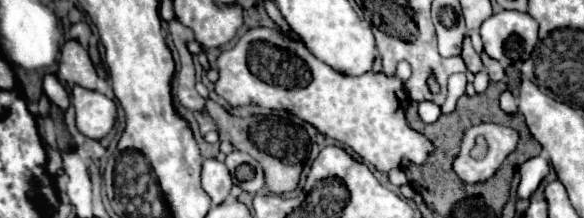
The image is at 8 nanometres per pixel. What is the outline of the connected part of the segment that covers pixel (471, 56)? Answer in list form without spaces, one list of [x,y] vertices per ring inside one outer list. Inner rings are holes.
[[[466,35],[464,37],[464,43],[462,43],[462,59],[464,59],[464,63],[466,63],[466,67],[468,67],[468,71],[472,71],[472,73],[478,73],[478,71],[482,71],[484,69],[484,65],[482,65],[482,61],[480,61],[480,55],[474,51],[474,47],[472,47],[472,41],[470,41],[470,35]]]

